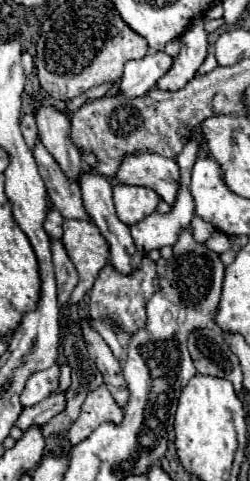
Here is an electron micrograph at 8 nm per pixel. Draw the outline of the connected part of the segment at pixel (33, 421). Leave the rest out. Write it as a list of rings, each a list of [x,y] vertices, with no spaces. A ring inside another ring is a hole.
[[[66,391],[54,393],[54,395],[50,395],[48,399],[44,399],[42,403],[38,403],[34,407],[26,407],[20,413],[16,425],[22,431],[26,431],[30,427],[44,427],[52,417],[62,413],[62,409],[66,409]]]

